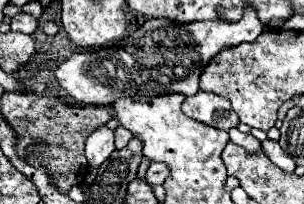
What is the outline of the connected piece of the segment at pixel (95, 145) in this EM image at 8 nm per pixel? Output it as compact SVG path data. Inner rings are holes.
M107 126L97 128L97 130L87 138L87 144L85 144L85 154L87 154L89 166L91 166L91 168L101 166L101 164L111 156L113 150L115 150L113 130L107 128Z

